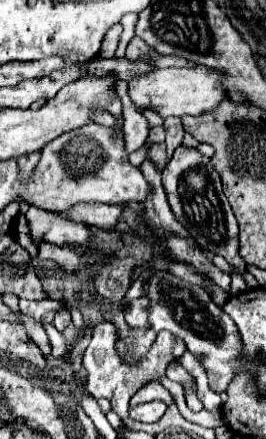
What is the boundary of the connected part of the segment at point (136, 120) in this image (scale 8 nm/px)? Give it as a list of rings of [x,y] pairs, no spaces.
[[[117,78],[116,90],[121,104],[123,104],[123,130],[125,130],[125,146],[127,152],[135,152],[139,150],[149,134],[149,122],[143,116],[143,112],[139,112],[139,108],[135,108],[135,104],[131,104],[131,99],[128,95],[128,83],[120,78]]]

